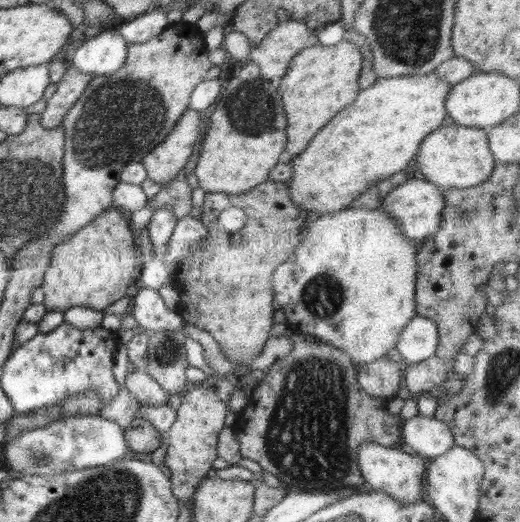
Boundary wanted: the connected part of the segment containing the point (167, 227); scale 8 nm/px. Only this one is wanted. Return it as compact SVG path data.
M162 207L153 212L147 229L155 252L154 258L164 260L167 253L167 242L172 236L177 221L172 207Z

